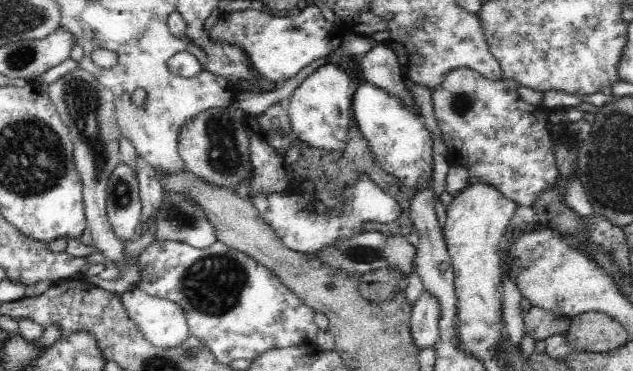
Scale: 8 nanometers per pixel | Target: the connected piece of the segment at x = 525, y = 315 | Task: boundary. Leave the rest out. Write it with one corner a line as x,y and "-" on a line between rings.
531,306
527,312
521,310
521,316
525,334
535,340
543,340
554,334
565,334
571,322
568,318
560,318
555,311
545,310
541,306

